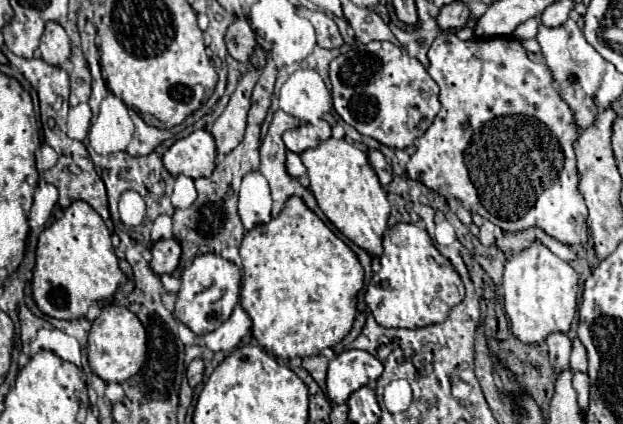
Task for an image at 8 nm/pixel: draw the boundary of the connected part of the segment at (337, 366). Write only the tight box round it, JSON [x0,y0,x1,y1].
[328,350,384,404]

